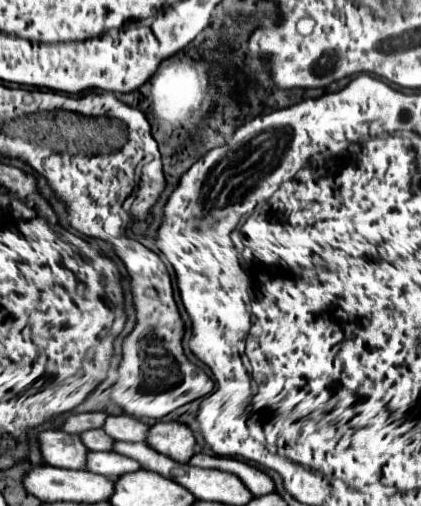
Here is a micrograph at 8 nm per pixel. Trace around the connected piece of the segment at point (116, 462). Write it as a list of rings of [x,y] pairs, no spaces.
[[[90,452],[86,468],[94,474],[102,474],[110,480],[116,480],[118,476],[140,470],[142,466],[128,456],[118,456],[118,452]]]

